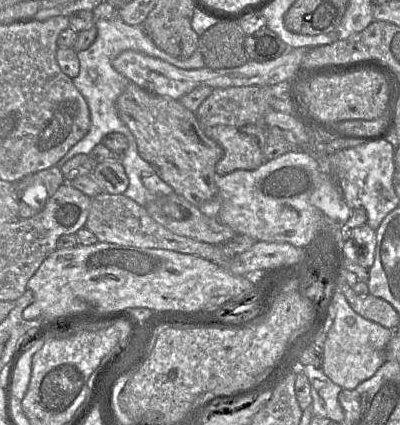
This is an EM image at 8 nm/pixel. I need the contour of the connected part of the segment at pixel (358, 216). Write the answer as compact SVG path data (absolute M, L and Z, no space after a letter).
M328 180L313 191L310 203L318 208L326 217L341 226L343 241L347 241L354 228L367 223L367 212L364 208L351 209L344 201L341 190L334 188Z

